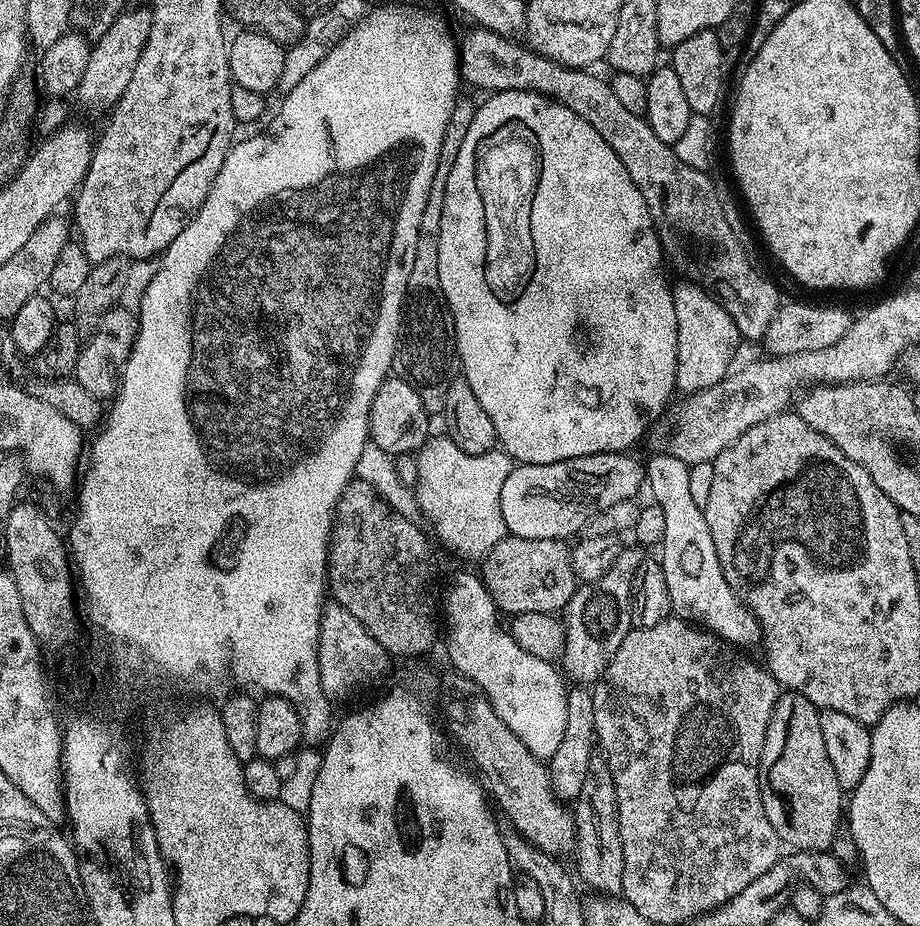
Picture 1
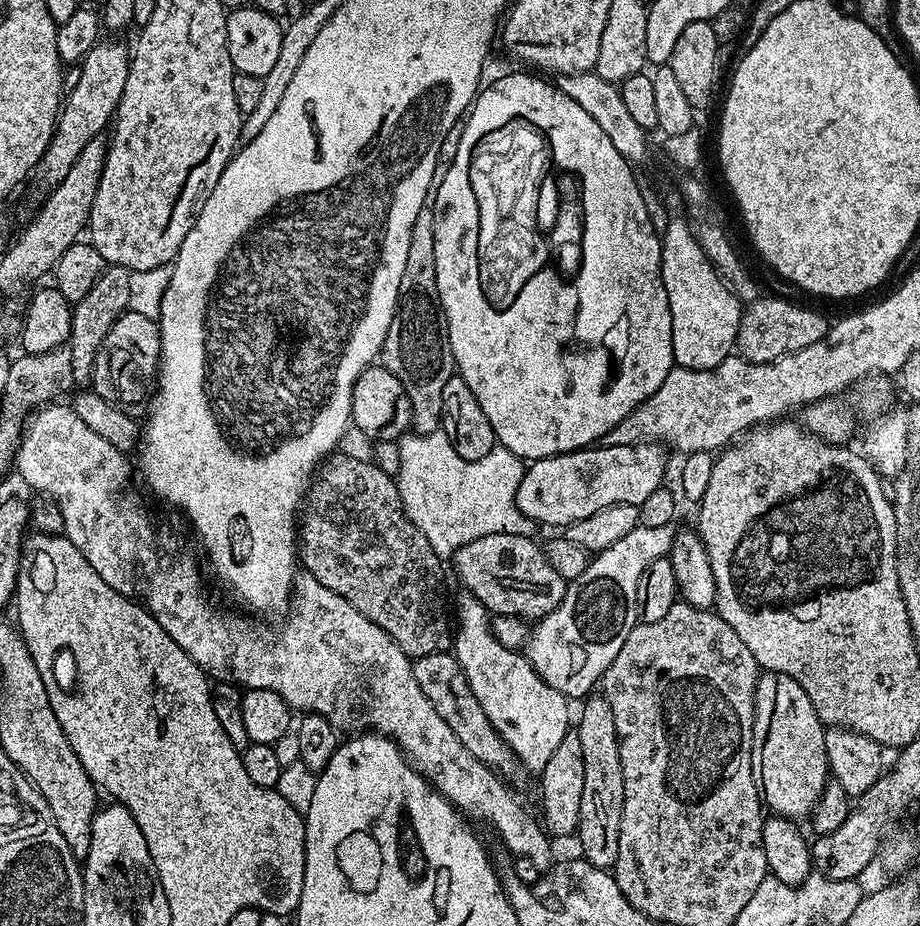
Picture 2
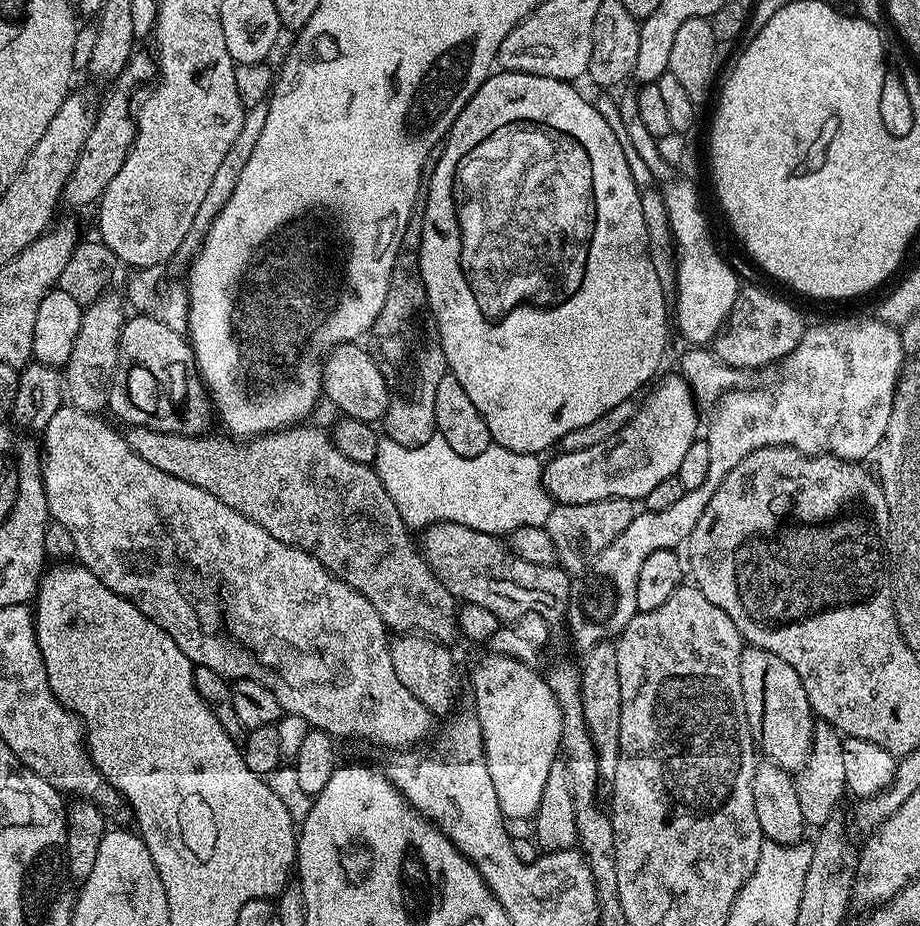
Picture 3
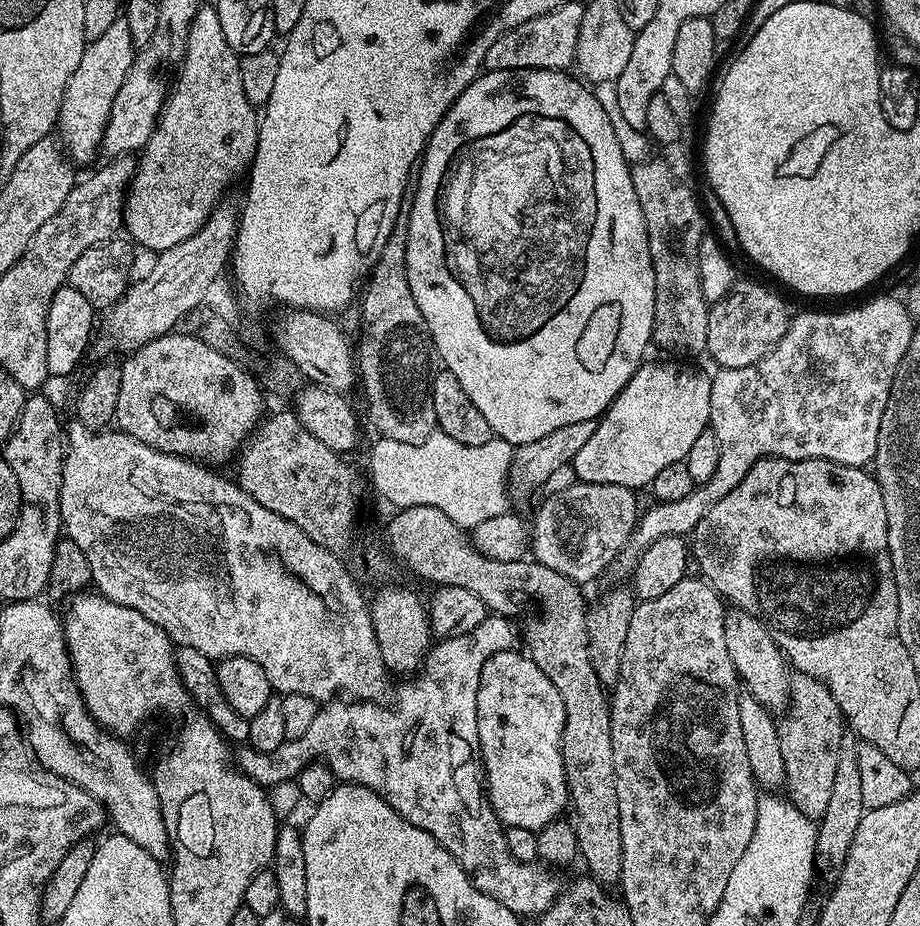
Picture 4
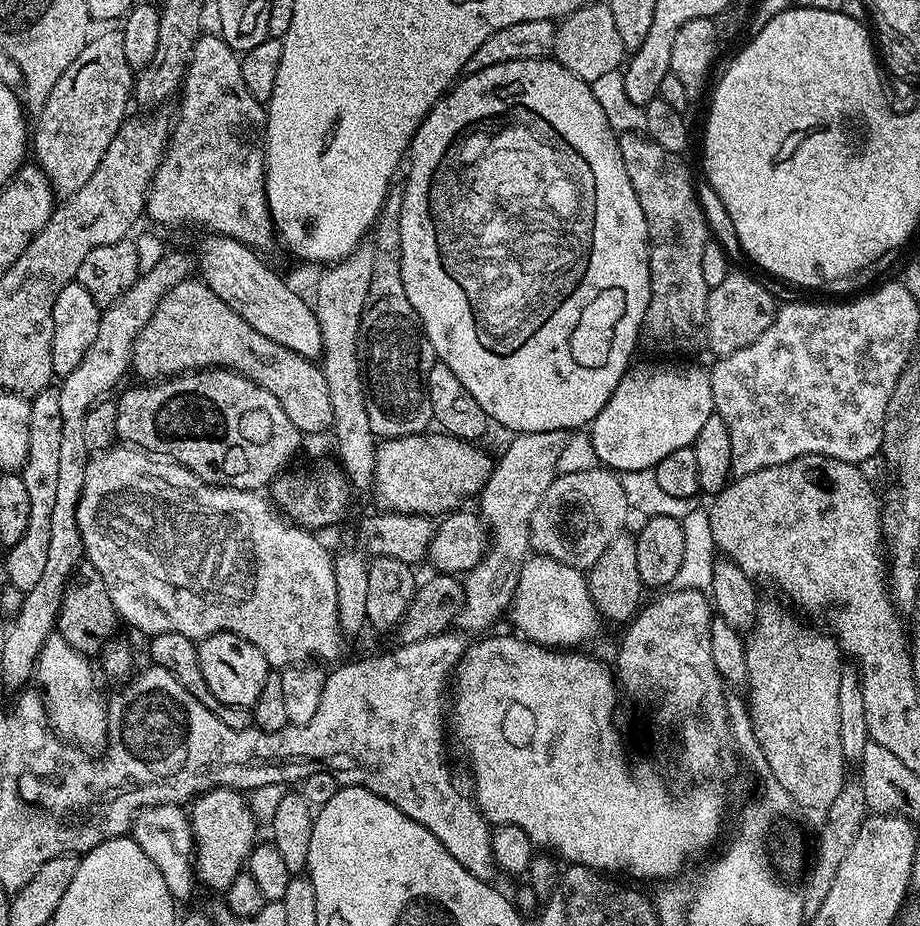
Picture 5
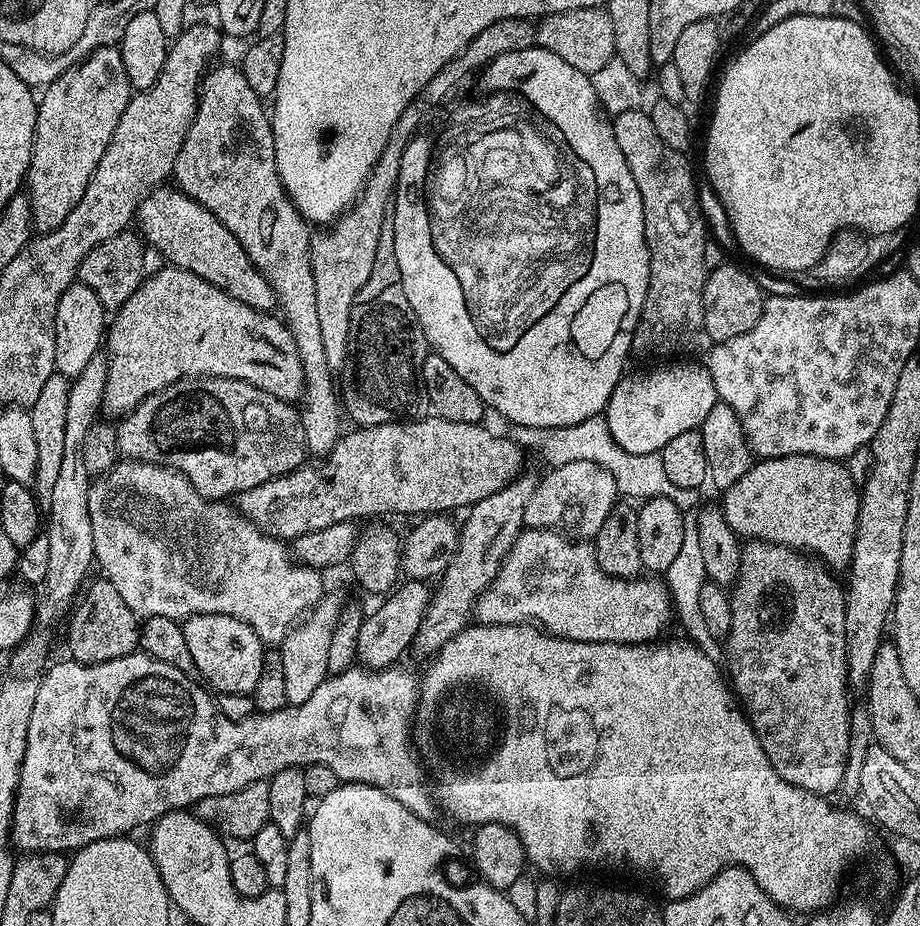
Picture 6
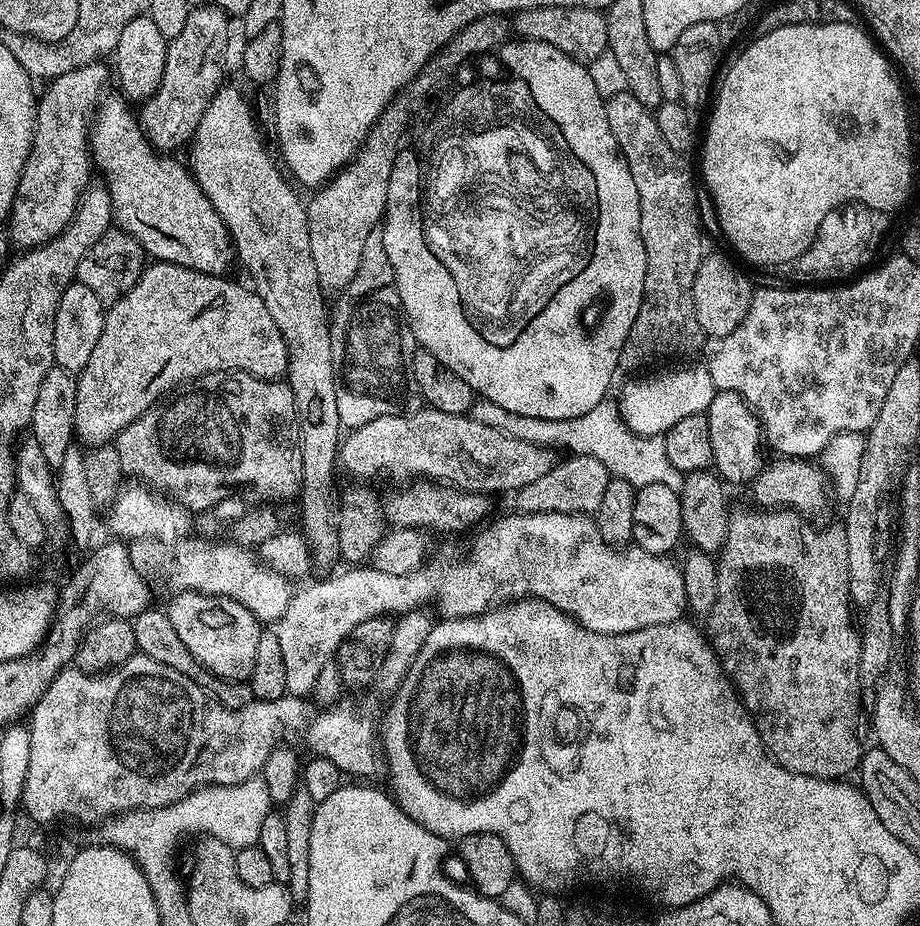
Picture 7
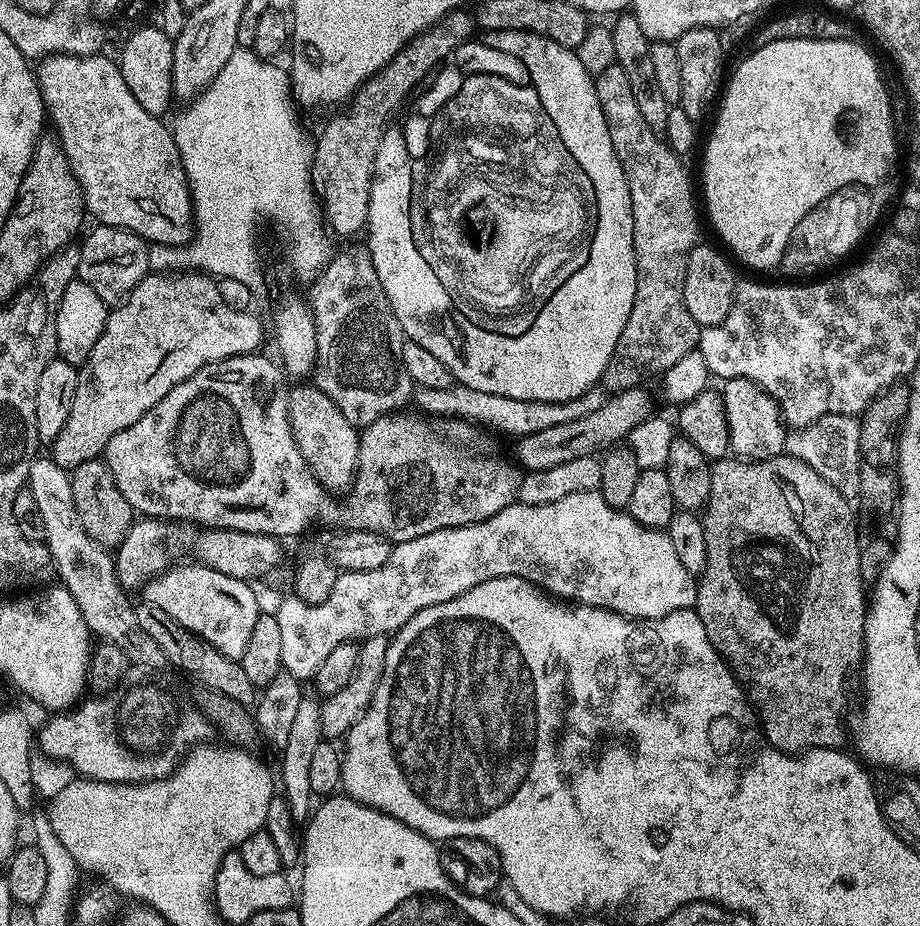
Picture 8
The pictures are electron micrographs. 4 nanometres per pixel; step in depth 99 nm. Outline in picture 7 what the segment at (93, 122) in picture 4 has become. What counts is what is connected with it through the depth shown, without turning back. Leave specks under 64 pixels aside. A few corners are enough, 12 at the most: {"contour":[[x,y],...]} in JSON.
{"contour":[[107,63],[51,81],[6,227],[37,248],[89,187]]}

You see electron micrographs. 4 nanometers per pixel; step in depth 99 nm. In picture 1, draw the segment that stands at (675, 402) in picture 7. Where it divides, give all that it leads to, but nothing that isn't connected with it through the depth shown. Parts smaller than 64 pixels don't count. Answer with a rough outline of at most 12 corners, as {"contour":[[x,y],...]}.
{"contour":[[632,454],[517,463],[502,482],[504,527],[567,541],[633,499]]}

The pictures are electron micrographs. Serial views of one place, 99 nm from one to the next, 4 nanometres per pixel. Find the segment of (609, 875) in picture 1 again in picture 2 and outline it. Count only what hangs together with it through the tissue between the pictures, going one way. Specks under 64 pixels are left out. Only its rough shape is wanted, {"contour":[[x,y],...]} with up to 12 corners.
{"contour":[[583,701],[583,859],[611,869],[626,786],[614,710]]}

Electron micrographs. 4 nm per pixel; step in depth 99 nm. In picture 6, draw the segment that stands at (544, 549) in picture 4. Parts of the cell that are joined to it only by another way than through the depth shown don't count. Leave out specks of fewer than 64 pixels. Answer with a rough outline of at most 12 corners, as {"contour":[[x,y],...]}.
{"contour":[[549,467],[525,525],[595,538],[618,493],[610,470]]}

